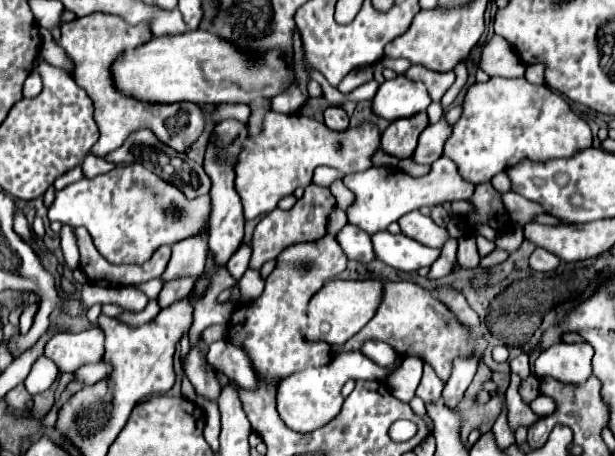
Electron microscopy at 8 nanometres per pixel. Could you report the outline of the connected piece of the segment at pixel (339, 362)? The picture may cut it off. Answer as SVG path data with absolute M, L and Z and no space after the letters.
M360 351L338 353L338 355L334 355L332 363L326 367L296 371L296 373L288 375L278 387L278 393L276 393L278 415L286 423L288 429L292 429L296 433L310 433L310 431L326 425L328 421L332 421L332 417L336 417L340 413L340 389L342 389L342 385L348 379L358 379L364 375L366 375L366 379L384 381L388 371L386 371L386 367L376 365L372 359L368 359Z

